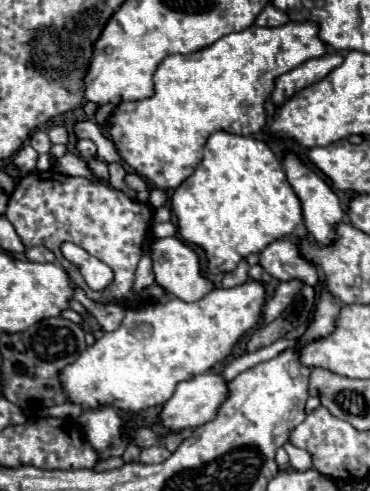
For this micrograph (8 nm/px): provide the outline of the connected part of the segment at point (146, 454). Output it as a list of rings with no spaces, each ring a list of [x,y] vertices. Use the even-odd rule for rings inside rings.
[[[164,446],[140,448],[140,462],[144,462],[144,464],[158,464],[158,462],[164,462],[168,456],[170,456],[170,452]]]

